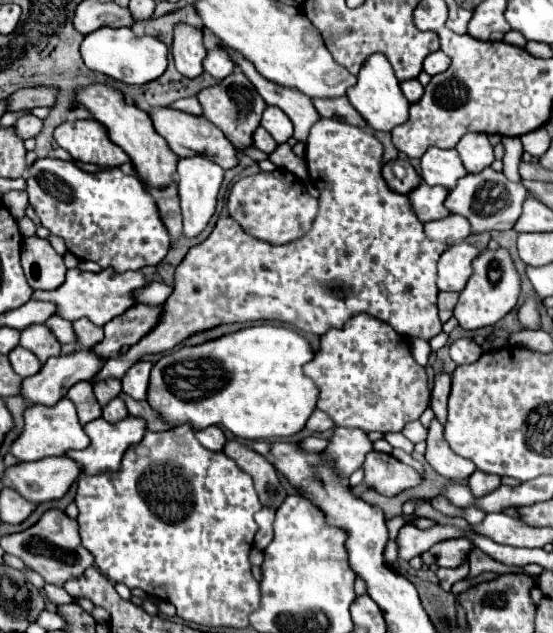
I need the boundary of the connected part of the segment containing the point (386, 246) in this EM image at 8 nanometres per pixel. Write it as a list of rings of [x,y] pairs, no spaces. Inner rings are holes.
[[[318,119],[318,123],[312,125],[310,129],[310,135],[308,135],[308,141],[306,141],[306,163],[308,163],[308,175],[310,175],[310,181],[314,183],[316,189],[322,189],[320,191],[320,209],[318,209],[318,215],[316,219],[312,221],[312,227],[306,231],[306,235],[294,239],[292,243],[286,243],[286,245],[272,245],[272,243],[266,243],[266,241],[260,241],[252,235],[248,235],[240,223],[236,223],[232,217],[220,217],[212,235],[192,247],[184,259],[184,263],[178,265],[178,271],[174,275],[174,293],[166,299],[164,303],[164,315],[160,319],[160,325],[154,327],[154,331],[150,335],[146,335],[146,339],[138,341],[132,349],[128,349],[124,355],[118,355],[114,359],[106,359],[102,371],[94,377],[92,383],[96,381],[102,381],[102,379],[108,379],[108,377],[116,377],[116,379],[122,379],[122,375],[144,355],[148,353],[164,353],[164,351],[170,351],[174,349],[176,345],[184,343],[188,337],[196,335],[196,333],[202,333],[202,331],[208,331],[208,329],[214,329],[218,325],[230,325],[230,323],[248,323],[248,321],[282,321],[282,323],[288,323],[288,325],[294,325],[296,329],[300,331],[306,331],[306,333],[314,333],[314,335],[324,335],[328,329],[342,329],[344,323],[358,315],[358,313],[368,313],[370,317],[376,317],[384,323],[388,323],[398,335],[404,335],[404,337],[420,337],[420,339],[426,339],[430,341],[434,335],[438,335],[442,331],[442,323],[438,319],[438,307],[437,296],[438,288],[436,285],[437,280],[437,263],[440,259],[440,255],[448,249],[448,245],[444,243],[438,243],[438,241],[432,241],[426,237],[424,233],[424,225],[418,221],[416,213],[412,211],[412,205],[410,205],[410,199],[408,195],[400,195],[400,193],[394,193],[386,181],[382,179],[382,153],[384,153],[384,147],[382,143],[374,137],[372,131],[366,131],[362,127],[354,127],[354,125],[348,125],[348,123],[342,123],[342,121],[336,121],[336,119]]]

